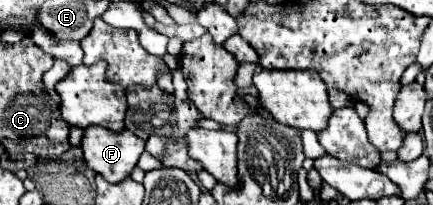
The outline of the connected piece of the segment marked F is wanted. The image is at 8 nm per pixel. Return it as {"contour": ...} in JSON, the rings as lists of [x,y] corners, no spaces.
{"contour":[[[103,127],[85,129],[81,145],[85,163],[111,183],[119,183],[123,177],[131,175],[143,147],[143,141],[131,131],[125,129],[121,133],[111,133]]]}

